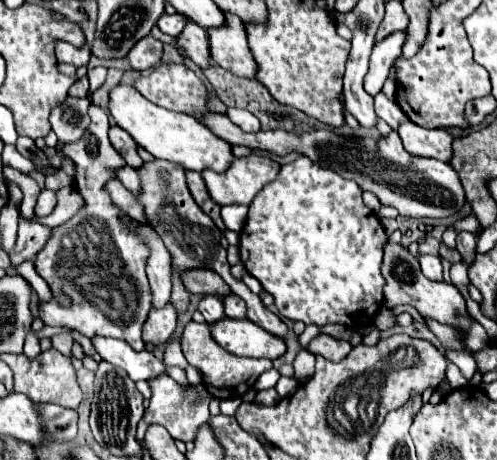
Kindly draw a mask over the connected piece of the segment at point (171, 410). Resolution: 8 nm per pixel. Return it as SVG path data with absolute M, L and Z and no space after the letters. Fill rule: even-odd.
M167 372L159 374L159 378L151 378L147 380L147 384L151 386L151 400L149 406L145 410L145 416L141 418L139 426L137 426L137 440L141 442L145 436L145 430L151 424L161 424L163 428L167 428L167 432L183 442L193 440L195 430L209 420L209 402L211 402L211 394L207 394L207 388L203 388L201 384L189 384L189 386L181 386L179 382L175 382Z

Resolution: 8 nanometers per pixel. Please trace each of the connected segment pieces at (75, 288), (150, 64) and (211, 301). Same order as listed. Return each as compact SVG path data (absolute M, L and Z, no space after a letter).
M91 104L89 116L91 124L85 132L85 140L61 148L61 152L77 166L75 188L83 196L85 206L69 222L53 230L49 242L35 258L37 272L47 280L53 296L57 298L57 292L63 290L73 298L73 306L61 308L53 298L39 306L39 316L47 326L69 326L87 338L95 334L119 338L133 350L143 350L141 326L151 310L151 290L145 276L149 250L135 232L123 228L117 220L123 212L103 192L105 182L113 178L113 170L121 168L125 162L109 142L107 112L101 106Z
M145 36L131 48L127 60L133 70L149 70L161 62L161 56L163 56L163 44L153 36Z
M205 296L199 302L199 312L205 316L205 320L209 324L215 324L219 320L225 318L225 310L223 310L223 300L219 296Z

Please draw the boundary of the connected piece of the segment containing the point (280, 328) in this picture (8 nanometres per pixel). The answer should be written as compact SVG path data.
M151 160L151 162L143 162L143 166L135 168L139 178L141 178L141 192L135 196L145 210L147 222L149 226L163 238L167 250L171 252L171 266L173 266L173 292L171 292L171 302L175 304L177 312L185 310L185 288L179 282L179 272L185 268L211 268L215 270L229 286L231 292L237 294L239 298L243 298L247 302L247 318L255 324L259 324L263 330L283 338L287 336L287 324L273 314L269 308L263 306L263 302L259 300L257 294L251 294L251 290L241 282L235 280L229 272L229 262L227 262L227 252L221 246L221 232L215 226L215 222L197 206L197 202L193 200L193 196L187 190L187 182L185 182L185 168L167 160Z

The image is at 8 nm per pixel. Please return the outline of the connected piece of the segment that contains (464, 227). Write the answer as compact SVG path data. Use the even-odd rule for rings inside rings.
M474 214L462 219L461 221L457 220L454 223L454 229L457 233L459 233L460 231L475 233L477 232L479 226L480 223Z

